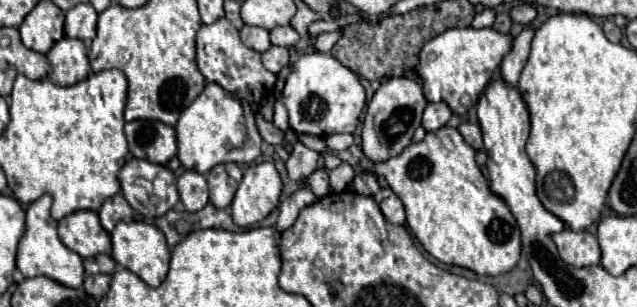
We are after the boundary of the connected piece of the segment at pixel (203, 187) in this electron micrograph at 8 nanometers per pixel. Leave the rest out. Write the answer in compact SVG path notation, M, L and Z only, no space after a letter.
M184 171L178 177L178 193L186 211L196 213L208 203L208 185L206 177L198 171Z

